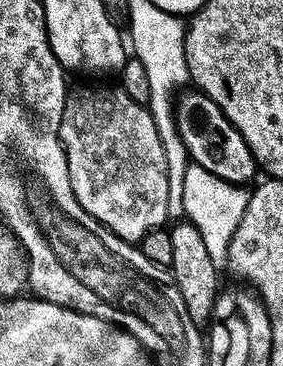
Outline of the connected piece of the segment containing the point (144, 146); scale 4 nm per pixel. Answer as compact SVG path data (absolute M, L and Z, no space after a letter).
M120 87L115 89L76 89L69 92L66 99L66 111L62 115L62 127L60 128L60 142L66 155L66 163L70 167L70 183L74 187L74 195L78 203L82 203L84 210L98 223L102 223L114 235L118 235L123 241L139 243L152 233L163 230L169 224L168 204L170 203L170 179L166 167L166 151L162 147L162 139L158 135L158 127L152 118L151 109L139 105Z

